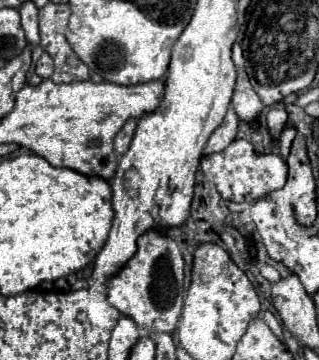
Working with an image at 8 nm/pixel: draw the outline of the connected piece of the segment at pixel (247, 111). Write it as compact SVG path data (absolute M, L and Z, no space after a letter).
M238 42L232 48L232 58L234 58L236 70L238 70L238 82L236 82L236 90L232 96L232 108L236 110L240 120L254 122L254 118L264 108L264 104L262 104L262 100L258 100L258 94L254 92L254 88L244 72L244 56L242 56L242 48Z

